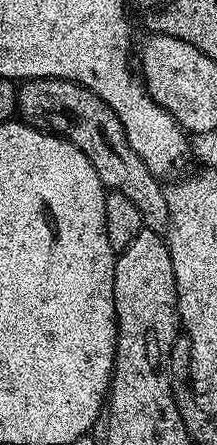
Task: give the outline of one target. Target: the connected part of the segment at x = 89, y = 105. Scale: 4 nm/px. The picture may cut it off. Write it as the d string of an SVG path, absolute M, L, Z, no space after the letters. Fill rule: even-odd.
M30 79L22 82L17 92L17 115L29 126L59 135L83 149L83 153L87 153L87 161L95 165L95 173L99 173L102 185L135 201L144 230L168 236L171 213L167 210L166 188L162 180L143 165L139 153L131 149L119 117L115 117L111 108L95 93L66 79Z

